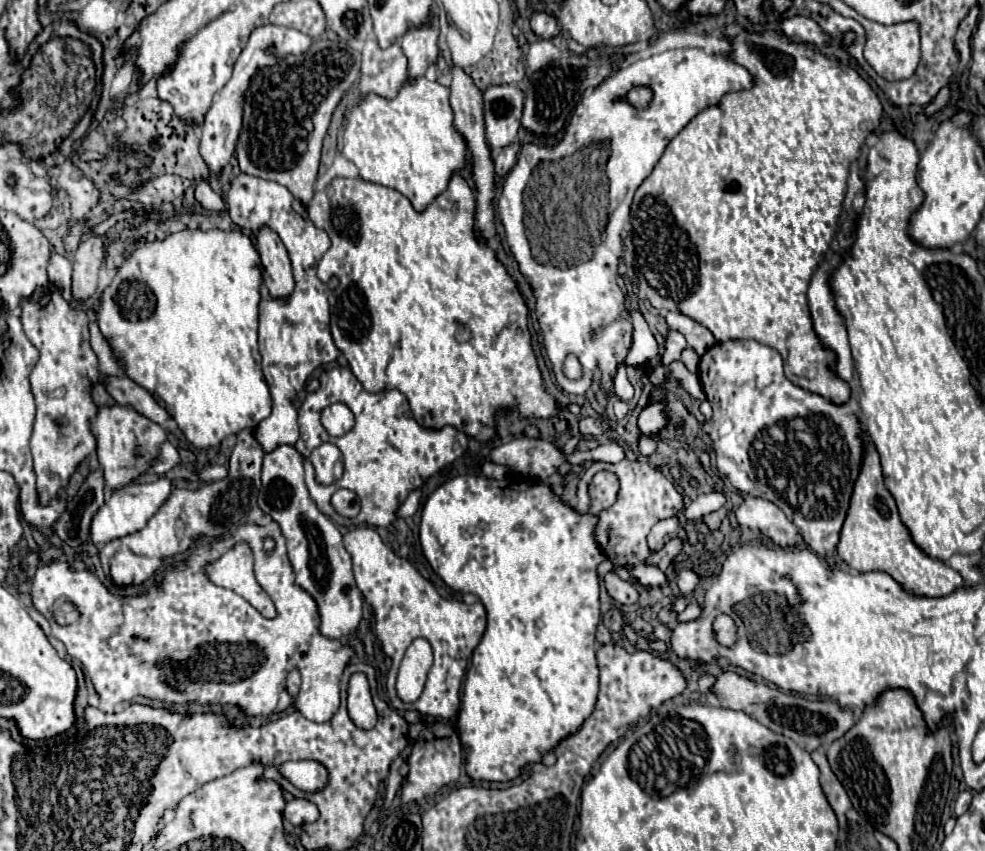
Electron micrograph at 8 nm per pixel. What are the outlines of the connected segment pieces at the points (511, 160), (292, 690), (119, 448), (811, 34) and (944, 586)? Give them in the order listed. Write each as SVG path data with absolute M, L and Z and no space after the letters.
M514 142L514 144L510 144L510 146L506 146L506 148L500 150L500 154L494 160L494 166L496 166L496 174L498 176L506 176L510 172L510 168L516 164L518 148L520 148L520 144Z
M292 670L290 674L287 675L286 678L286 690L288 690L290 695L294 695L294 698L298 696L301 685L301 676L296 672L296 670Z
M118 404L112 408L100 408L98 410L96 418L92 420L92 432L98 440L96 452L98 452L98 460L104 468L106 486L112 492L134 482L150 466L154 466L156 458L160 454L160 446L166 440L166 432L156 422L144 418L134 408L118 406Z
M794 16L794 18L786 18L780 22L782 32L788 38L794 38L798 42L808 42L808 44L832 44L832 40L822 32L822 28L810 20L810 18L802 18L802 16Z
M868 440L864 448L866 456L862 458L862 472L854 482L854 496L850 498L850 508L846 512L846 520L842 526L842 536L838 542L840 558L854 570L872 572L882 570L888 572L896 582L904 586L904 590L920 596L946 596L952 590L964 584L962 576L946 566L944 562L926 556L910 538L910 532L902 524L898 516L896 502L888 488L884 486L880 458L874 444Z

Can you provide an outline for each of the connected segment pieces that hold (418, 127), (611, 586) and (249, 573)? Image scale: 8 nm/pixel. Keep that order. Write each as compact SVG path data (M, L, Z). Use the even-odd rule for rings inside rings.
M418 78L414 84L406 82L394 100L370 94L364 98L364 102L350 108L346 114L342 154L358 166L362 180L398 190L412 202L416 212L424 212L432 204L432 200L446 190L450 178L458 174L466 164L468 148L464 138L454 128L454 116L448 102L448 94L450 92L446 86L430 82L426 78Z
M608 572L602 580L604 580L604 586L606 586L608 594L614 600L618 600L620 604L636 604L638 602L638 590L632 584L620 580L614 572Z
M244 542L234 544L232 550L228 550L220 560L210 564L206 568L206 572L216 586L234 590L244 600L248 600L262 616L266 616L266 618L276 616L270 596L256 582L252 552Z

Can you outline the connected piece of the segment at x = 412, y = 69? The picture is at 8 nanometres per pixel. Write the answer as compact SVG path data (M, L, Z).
M432 16L430 26L408 30L400 38L400 48L408 58L408 80L424 76L426 68L436 62L438 56L438 18Z

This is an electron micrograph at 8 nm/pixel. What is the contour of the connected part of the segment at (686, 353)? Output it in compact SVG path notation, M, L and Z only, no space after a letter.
M684 348L682 350L682 360L680 360L692 374L698 372L698 362L700 362L700 356L692 350L692 348Z

